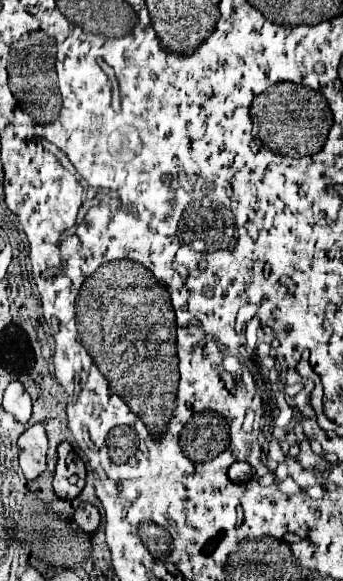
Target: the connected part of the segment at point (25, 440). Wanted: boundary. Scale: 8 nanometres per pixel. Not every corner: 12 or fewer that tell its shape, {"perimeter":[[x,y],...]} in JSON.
{"perimeter":[[29,426],[19,436],[19,464],[27,480],[45,472],[47,432]]}

